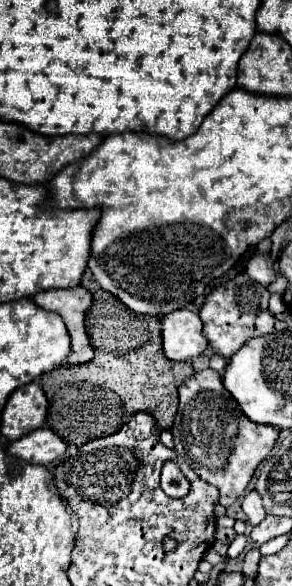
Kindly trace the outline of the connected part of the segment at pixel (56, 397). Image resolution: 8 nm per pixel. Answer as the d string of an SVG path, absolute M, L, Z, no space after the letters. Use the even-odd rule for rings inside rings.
M85 271L81 277L81 285L93 291L93 305L87 311L87 333L91 339L91 345L95 349L95 359L83 365L63 365L59 369L53 369L45 375L41 375L39 383L49 399L49 419L47 427L57 433L67 443L85 445L93 439L107 437L113 431L119 431L123 425L129 423L129 419L139 413L151 413L161 429L171 429L173 417L177 413L179 405L179 385L193 377L193 367L187 361L169 361L163 355L161 349L161 323L159 317L149 315L133 315L115 295L107 293L99 287L99 283L93 279L93 273Z

